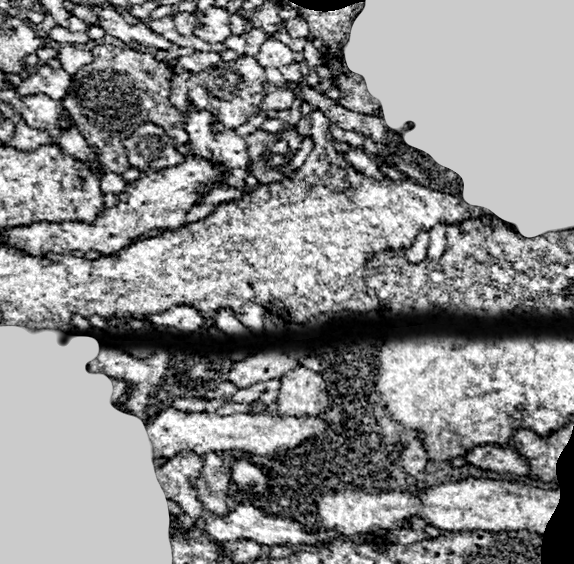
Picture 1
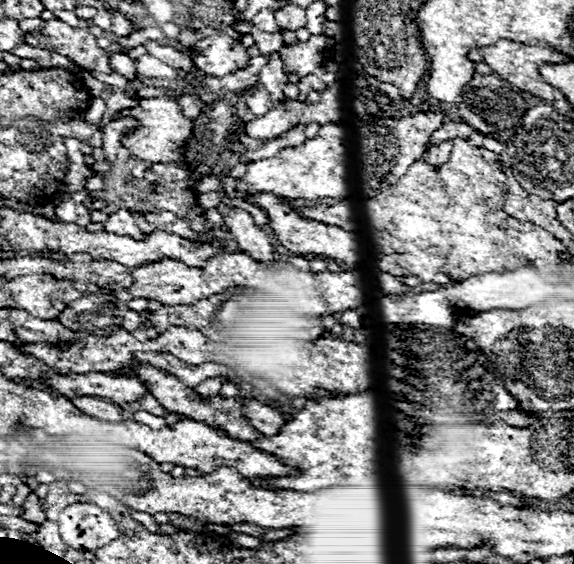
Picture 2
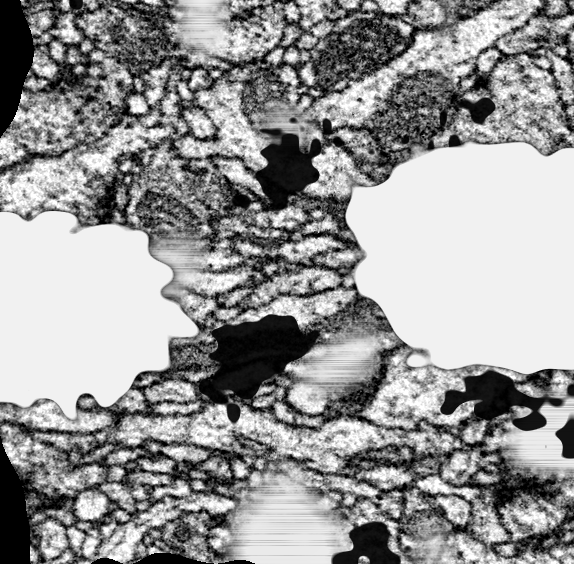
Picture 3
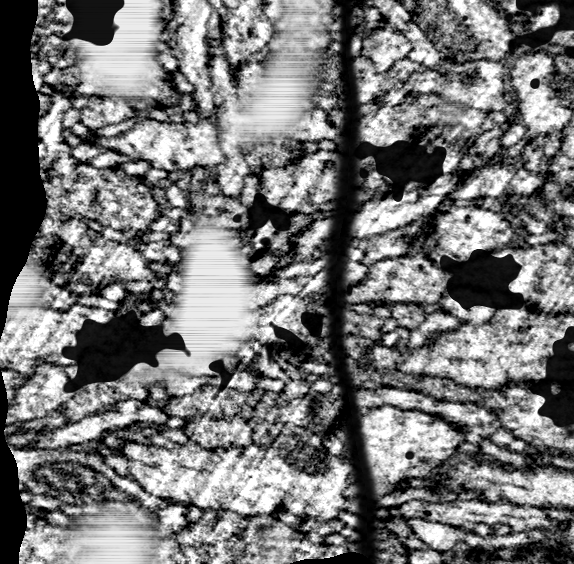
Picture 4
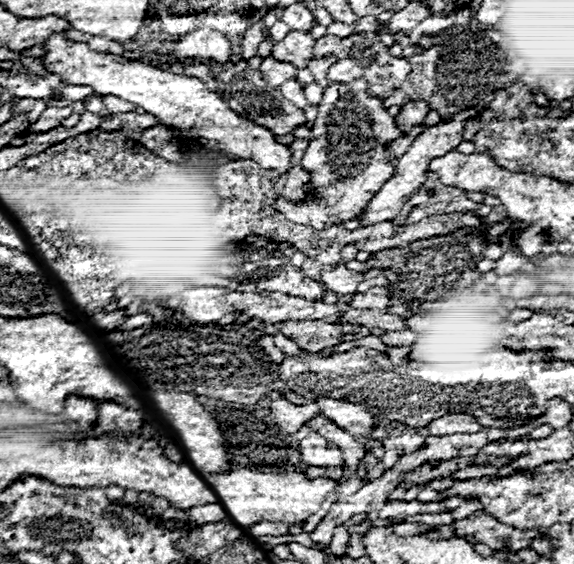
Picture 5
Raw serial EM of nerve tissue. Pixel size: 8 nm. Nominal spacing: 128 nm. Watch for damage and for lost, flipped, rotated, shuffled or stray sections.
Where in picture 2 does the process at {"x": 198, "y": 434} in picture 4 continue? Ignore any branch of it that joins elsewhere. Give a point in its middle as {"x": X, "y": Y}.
{"x": 91, "y": 406}

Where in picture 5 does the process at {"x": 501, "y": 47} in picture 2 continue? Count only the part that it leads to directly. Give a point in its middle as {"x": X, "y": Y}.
{"x": 16, "y": 34}

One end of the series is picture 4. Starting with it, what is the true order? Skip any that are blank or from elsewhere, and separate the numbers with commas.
4, 2, 3, 5, 1

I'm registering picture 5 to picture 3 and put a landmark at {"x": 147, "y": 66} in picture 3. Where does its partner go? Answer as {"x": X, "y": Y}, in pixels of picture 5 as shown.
{"x": 467, "y": 100}

